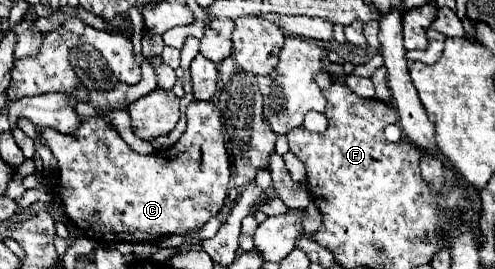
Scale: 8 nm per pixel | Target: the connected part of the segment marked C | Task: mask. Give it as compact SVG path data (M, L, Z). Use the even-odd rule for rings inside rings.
M191 101L187 105L187 129L173 145L173 157L165 153L139 155L101 117L81 121L77 133L55 133L55 157L59 161L58 195L64 212L79 231L95 241L155 241L163 235L181 235L203 227L225 205L231 163L225 149L221 113L213 101Z

